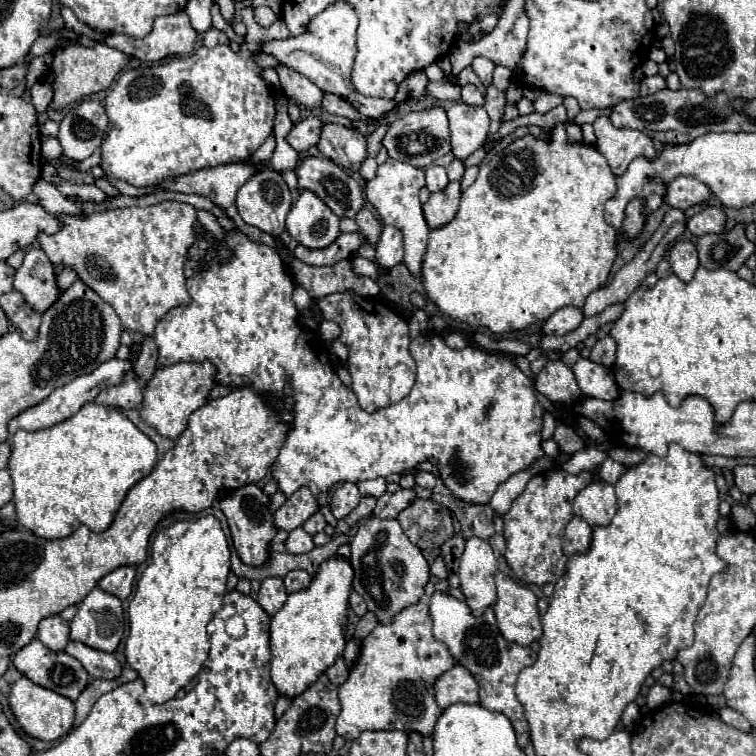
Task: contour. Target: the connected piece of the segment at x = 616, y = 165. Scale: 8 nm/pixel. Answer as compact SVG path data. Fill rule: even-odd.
M608 117L596 119L596 147L598 151L608 159L608 165L616 177L628 169L630 161L636 157L648 157L648 161L654 161L658 157L658 151L654 149L652 139L642 131L632 129L616 129Z

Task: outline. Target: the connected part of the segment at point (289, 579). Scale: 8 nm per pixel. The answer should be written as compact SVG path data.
M296 569L296 571L290 571L286 577L284 577L284 587L286 587L286 593L296 593L296 591L304 591L308 589L308 585L312 583L312 577L302 571L302 569Z

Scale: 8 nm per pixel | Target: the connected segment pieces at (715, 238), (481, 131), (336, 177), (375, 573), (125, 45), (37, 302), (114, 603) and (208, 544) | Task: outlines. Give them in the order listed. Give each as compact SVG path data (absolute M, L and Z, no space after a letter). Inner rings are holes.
M738 225L734 231L702 235L696 243L700 265L704 269L730 269L738 271L744 261L754 253L754 243L744 235L744 227Z
M454 103L446 113L450 121L452 153L456 159L464 161L484 145L490 119L482 107L472 107L466 103Z
M308 157L300 163L296 173L298 173L298 189L308 189L308 191L316 193L338 217L356 219L356 213L364 207L364 193L362 193L358 181L352 179L352 175L348 171L344 171L340 165L336 165L330 159Z
M364 519L350 541L350 549L354 591L364 597L368 611L372 611L380 623L390 623L398 611L422 599L424 585L430 581L428 563L420 549L408 541L396 519Z
M184 11L158 17L148 37L136 39L122 34L110 34L105 43L120 49L124 55L140 61L160 61L168 55L190 55L196 43L196 31Z
M30 247L26 251L24 263L14 275L14 289L20 291L38 313L44 313L58 299L60 291L56 289L54 267L42 249Z
M94 587L80 603L70 623L70 639L114 653L124 635L124 615L118 597Z
M206 515L198 521L178 521L168 529L162 529L152 543L152 563L138 579L134 599L128 607L130 633L126 639L126 663L140 675L146 689L140 695L140 705L160 705L170 701L192 677L198 675L202 663L210 651L210 639L206 625L214 613L222 607L226 595L226 577L230 573L230 549L220 527L220 521Z

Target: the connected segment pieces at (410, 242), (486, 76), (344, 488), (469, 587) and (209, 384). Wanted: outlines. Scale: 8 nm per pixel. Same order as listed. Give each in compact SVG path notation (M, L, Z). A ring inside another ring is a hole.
M386 161L384 165L378 167L376 177L366 183L366 199L376 207L382 221L402 229L404 263L416 279L422 279L420 269L422 269L422 261L424 261L426 245L428 245L428 233L430 233L426 221L424 221L424 215L422 215L420 201L418 201L418 193L422 187L424 187L424 171L418 167L412 167L408 163L400 163L400 161Z
M476 57L476 59L472 61L474 73L480 77L480 81L482 81L486 87L492 83L492 71L494 71L494 67L496 67L496 65L492 65L492 61L488 61L486 57Z
M340 483L334 491L332 491L332 499L330 499L330 511L332 515L340 521L344 519L360 501L360 493L356 483Z
M472 537L466 541L464 555L460 559L460 591L466 597L466 605L472 609L472 615L484 613L484 609L492 607L496 603L496 587L494 587L494 577L498 573L498 561L494 557L494 551L488 541Z
M210 361L200 363L174 363L160 367L150 383L144 385L144 401L140 407L142 419L152 425L160 435L176 439L186 427L188 417L206 405L210 389L216 385L216 367Z

